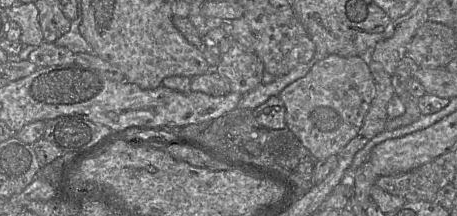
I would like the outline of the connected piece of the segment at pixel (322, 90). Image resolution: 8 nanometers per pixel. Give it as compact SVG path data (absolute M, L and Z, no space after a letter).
M328 55L308 74L285 87L278 95L285 106L286 126L317 160L337 155L360 130L374 97L375 83L366 56Z

